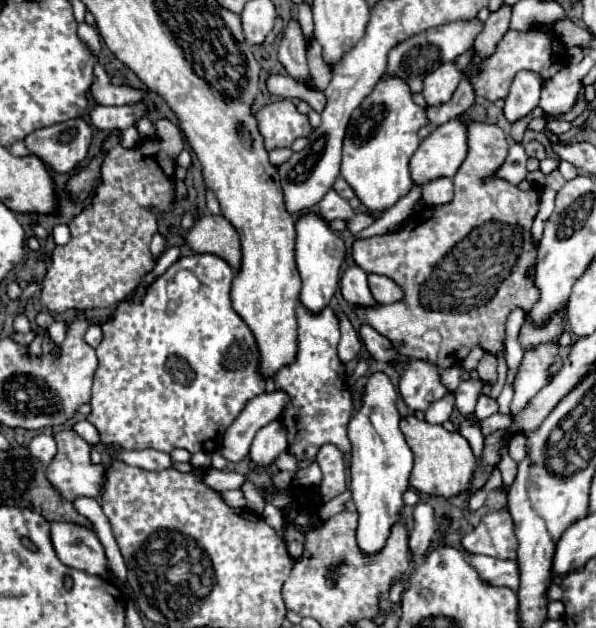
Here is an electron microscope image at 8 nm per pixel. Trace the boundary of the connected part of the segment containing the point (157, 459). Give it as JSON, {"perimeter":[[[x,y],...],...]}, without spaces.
{"perimeter":[[[106,449],[112,457],[122,459],[124,463],[142,467],[142,469],[168,469],[174,465],[172,457],[164,451],[156,451],[156,449],[144,449],[144,451],[136,451],[136,453],[124,453],[118,449]]]}

